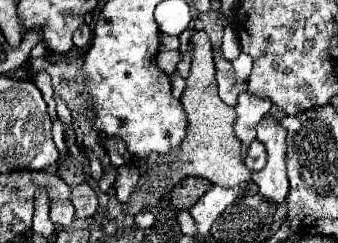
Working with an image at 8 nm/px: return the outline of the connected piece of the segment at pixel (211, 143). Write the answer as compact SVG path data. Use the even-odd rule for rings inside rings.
M193 31L191 55L193 55L191 69L189 69L189 77L185 79L185 91L181 95L181 103L185 107L185 113L189 115L187 137L179 149L169 151L167 155L147 163L145 173L141 173L139 185L131 193L129 201L123 205L123 211L129 215L137 215L147 207L157 205L183 177L189 177L189 175L209 179L211 183L221 187L235 187L245 181L251 181L251 171L241 163L241 157L239 157L241 141L233 133L235 109L225 105L217 95L213 51L209 43L209 35L205 31Z

